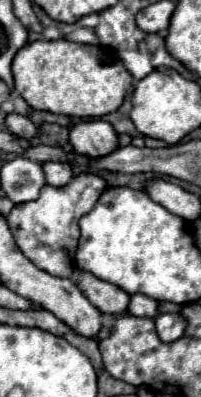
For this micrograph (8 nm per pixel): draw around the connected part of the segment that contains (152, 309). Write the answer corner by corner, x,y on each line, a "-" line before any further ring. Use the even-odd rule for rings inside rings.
133,294
127,312
129,312
131,316
139,316
139,318
155,318
155,316
159,314
159,310
157,310
157,300
147,298
147,296
143,296
143,294

